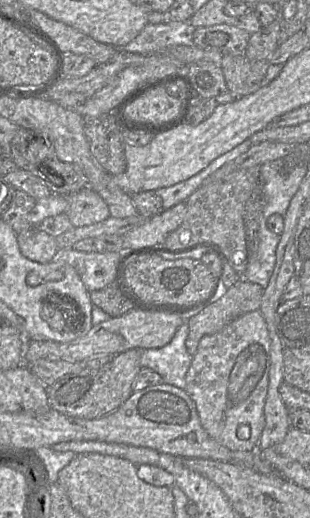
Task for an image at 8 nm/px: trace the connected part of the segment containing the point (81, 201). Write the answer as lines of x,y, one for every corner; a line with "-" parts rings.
91,188
69,196
69,206
65,214
73,228
99,223
110,217
108,205

